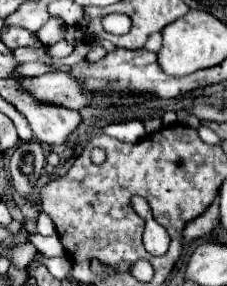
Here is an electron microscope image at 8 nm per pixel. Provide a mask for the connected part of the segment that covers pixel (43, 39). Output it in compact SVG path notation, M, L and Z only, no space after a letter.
M50 17L48 23L40 27L40 31L36 31L36 37L44 45L54 45L60 39L64 39L64 35L66 35L66 23L60 17Z

